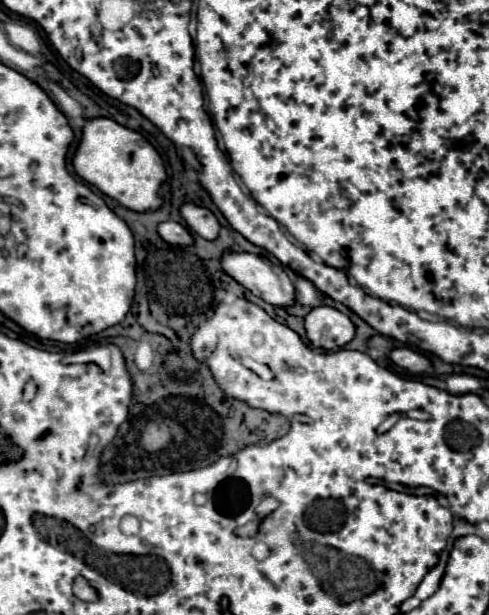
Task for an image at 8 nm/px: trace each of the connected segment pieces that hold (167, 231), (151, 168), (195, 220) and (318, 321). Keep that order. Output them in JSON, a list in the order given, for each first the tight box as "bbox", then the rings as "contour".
[{"bbox":[158,220,192,244],"contour":[[[172,220],[160,222],[160,224],[158,224],[158,234],[160,234],[168,244],[190,244],[190,240],[192,240],[188,228],[184,228],[182,224],[172,222]]]},{"bbox":[72,118,166,212],"contour":[[[110,118],[86,120],[80,144],[72,158],[72,166],[82,180],[134,212],[152,212],[162,204],[158,196],[158,190],[166,180],[162,158],[138,132],[120,126]]]},{"bbox":[180,202,220,240],"contour":[[[184,202],[180,206],[180,216],[186,220],[188,228],[198,236],[206,240],[214,240],[218,236],[218,228],[220,228],[218,220],[208,208],[196,206],[194,202]]]},{"bbox":[304,306,354,350],"contour":[[[332,306],[312,308],[304,318],[308,340],[322,350],[338,350],[354,338],[354,324],[346,314]]]}]

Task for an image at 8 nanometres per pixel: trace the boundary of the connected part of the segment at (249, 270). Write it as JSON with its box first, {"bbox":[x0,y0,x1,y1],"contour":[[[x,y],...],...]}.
{"bbox":[220,252,294,306],"contour":[[[226,252],[220,258],[222,270],[238,284],[274,306],[290,306],[294,302],[294,284],[286,272],[264,256],[250,252]]]}

